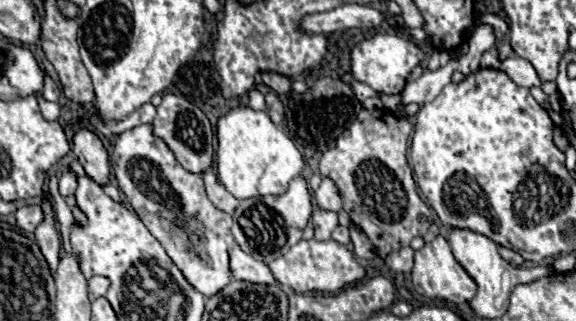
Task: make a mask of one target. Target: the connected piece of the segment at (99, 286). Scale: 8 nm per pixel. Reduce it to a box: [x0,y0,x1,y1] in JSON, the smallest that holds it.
[88,277,110,301]

